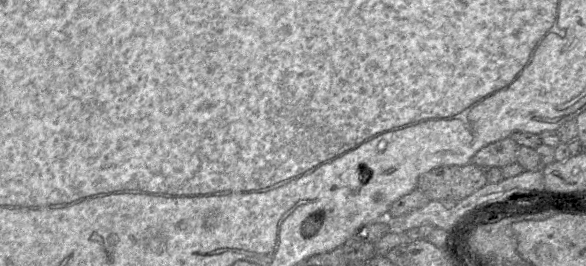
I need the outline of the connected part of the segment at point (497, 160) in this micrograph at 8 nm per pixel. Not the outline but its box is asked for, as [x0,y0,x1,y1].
[472,138,519,167]

